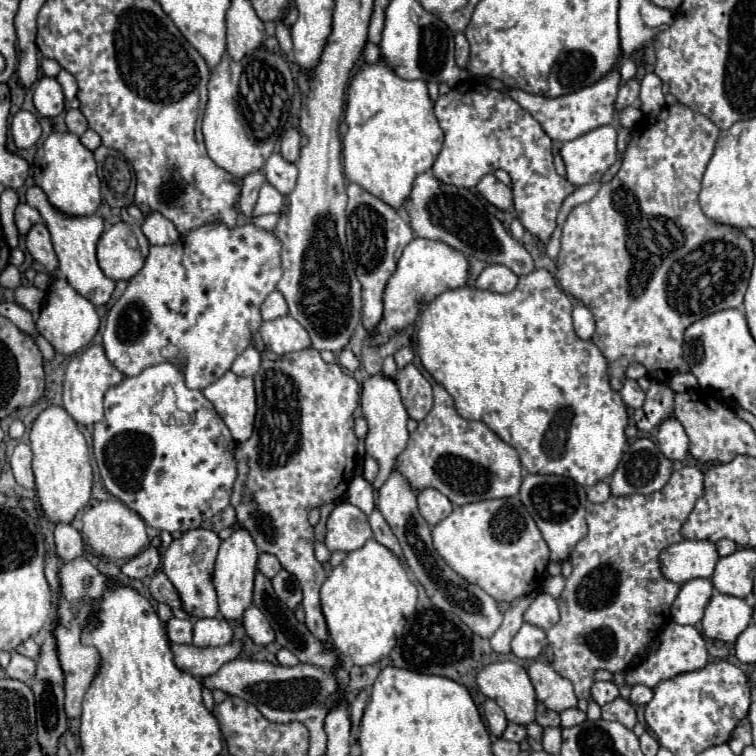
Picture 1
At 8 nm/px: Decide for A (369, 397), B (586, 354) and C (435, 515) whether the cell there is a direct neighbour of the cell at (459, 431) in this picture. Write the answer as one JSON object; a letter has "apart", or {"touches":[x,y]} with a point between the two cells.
{"A":{"touches":[401,452]},"B":{"touches":[482,422]},"C":{"touches":[440,492]}}

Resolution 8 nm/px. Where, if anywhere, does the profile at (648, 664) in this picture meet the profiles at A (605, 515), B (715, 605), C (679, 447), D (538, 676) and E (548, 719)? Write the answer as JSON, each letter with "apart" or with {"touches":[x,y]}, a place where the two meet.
{"A":{"touches":[637,664]},"B":{"touches":[701,632]},"C":"apart","D":"apart","E":"apart"}

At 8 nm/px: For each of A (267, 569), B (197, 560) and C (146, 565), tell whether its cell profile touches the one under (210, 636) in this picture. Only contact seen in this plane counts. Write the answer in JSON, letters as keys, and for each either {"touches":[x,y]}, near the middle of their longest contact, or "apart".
{"A":"apart","B":{"touches":[206,617]},"C":"apart"}

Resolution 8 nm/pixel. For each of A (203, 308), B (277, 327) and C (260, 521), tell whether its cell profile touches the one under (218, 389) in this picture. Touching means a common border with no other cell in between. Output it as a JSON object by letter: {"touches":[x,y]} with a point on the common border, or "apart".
{"A":{"touches":[215,380]},"B":"apart","C":{"touches":[255,412]}}

